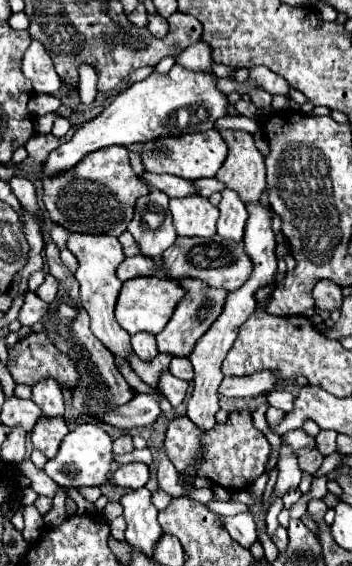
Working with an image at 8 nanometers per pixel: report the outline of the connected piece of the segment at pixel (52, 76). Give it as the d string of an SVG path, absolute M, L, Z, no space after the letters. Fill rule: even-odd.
M31 41L29 49L23 55L21 63L23 75L33 83L35 93L47 93L47 95L57 95L61 91L61 79L57 71L53 69L53 61L49 53L45 51L43 43Z

